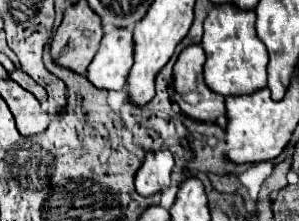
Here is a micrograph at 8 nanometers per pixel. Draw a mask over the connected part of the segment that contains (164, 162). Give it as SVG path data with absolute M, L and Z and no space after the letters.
M167 151L147 153L143 165L135 175L135 189L143 197L151 197L155 193L163 193L171 185L173 171L173 155Z

